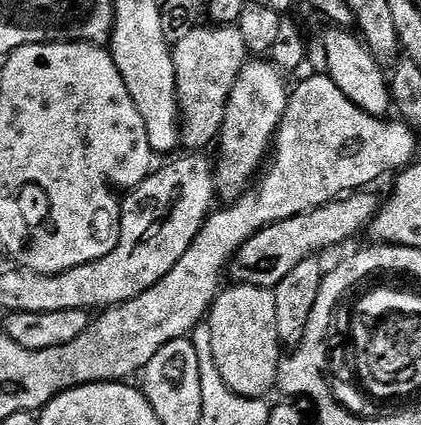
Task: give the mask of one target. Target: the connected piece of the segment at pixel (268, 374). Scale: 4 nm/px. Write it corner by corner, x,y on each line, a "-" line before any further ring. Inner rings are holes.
242,284
237,286
238,288
230,288
227,290
219,291
218,297
214,300
214,303
210,306
210,311
204,321
204,329
206,328
206,336
210,339
210,360
214,363
214,368
218,371
217,378
231,393
237,394
243,398
262,398
266,395
265,392
275,387
275,380
280,371
280,365
278,365
278,340
280,341
280,333
278,330
278,323
274,315
276,314
276,298
269,292
260,288
254,287
253,284

